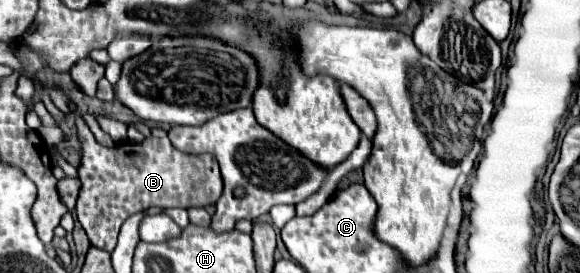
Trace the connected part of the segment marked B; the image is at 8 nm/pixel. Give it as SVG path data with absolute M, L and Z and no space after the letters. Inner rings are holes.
M82 119L76 121L78 125L78 139L80 139L80 167L78 167L78 177L82 181L82 189L76 202L76 213L80 225L84 227L90 245L104 249L104 251L114 251L116 247L116 237L120 231L120 225L134 213L140 213L150 207L206 207L214 205L222 193L222 175L218 169L218 161L214 155L188 155L180 153L178 149L172 147L172 143L166 139L158 137L146 137L142 143L118 143L116 147L104 147L100 145L92 131L86 127Z

